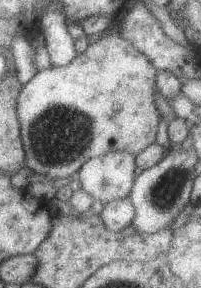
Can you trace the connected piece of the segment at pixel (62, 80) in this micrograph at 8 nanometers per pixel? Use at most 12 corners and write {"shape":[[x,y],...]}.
{"shape":[[119,33],[37,71],[25,167],[153,144],[157,70]]}

